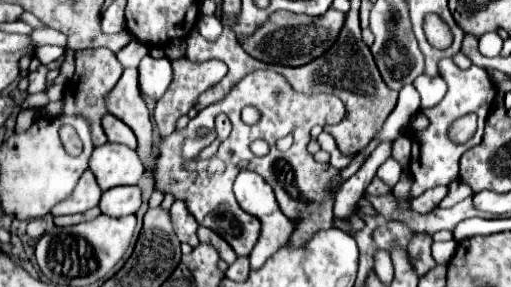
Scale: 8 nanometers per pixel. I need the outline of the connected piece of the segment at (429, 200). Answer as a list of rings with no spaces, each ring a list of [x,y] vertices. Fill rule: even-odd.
[[[436,186],[436,188],[432,188],[432,190],[428,190],[428,192],[420,194],[420,196],[416,196],[416,198],[410,202],[410,206],[412,206],[416,212],[426,214],[426,212],[434,210],[434,208],[440,204],[440,200],[446,196],[446,192],[448,192],[446,186]]]

